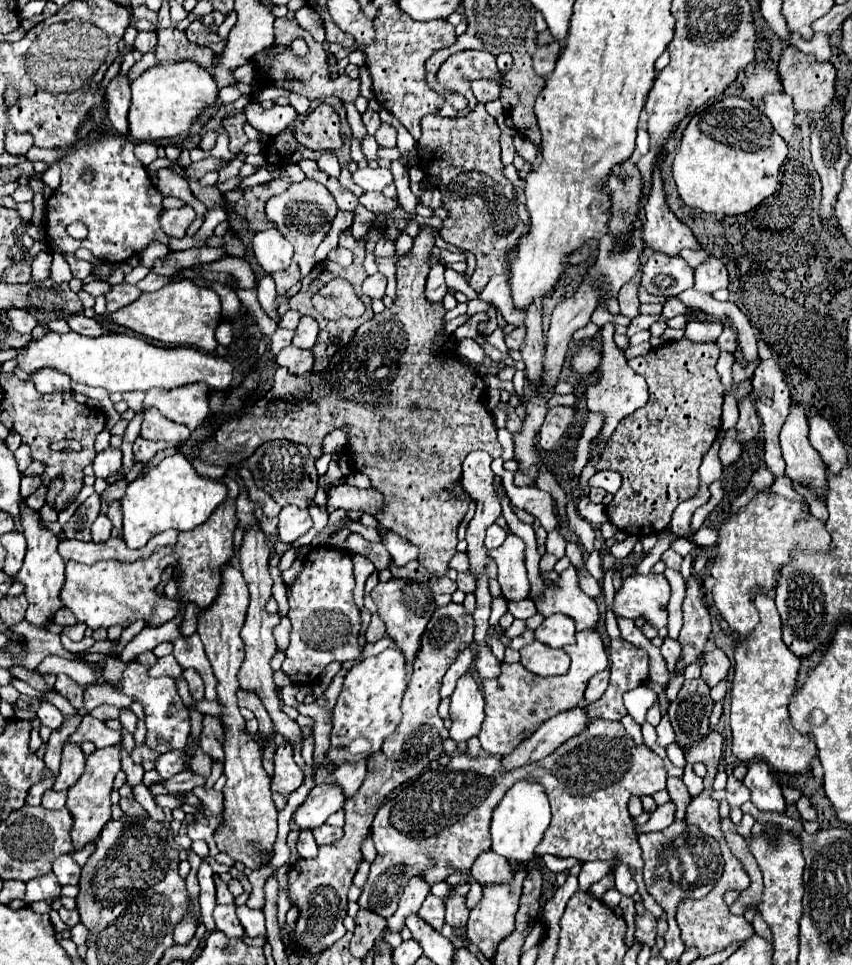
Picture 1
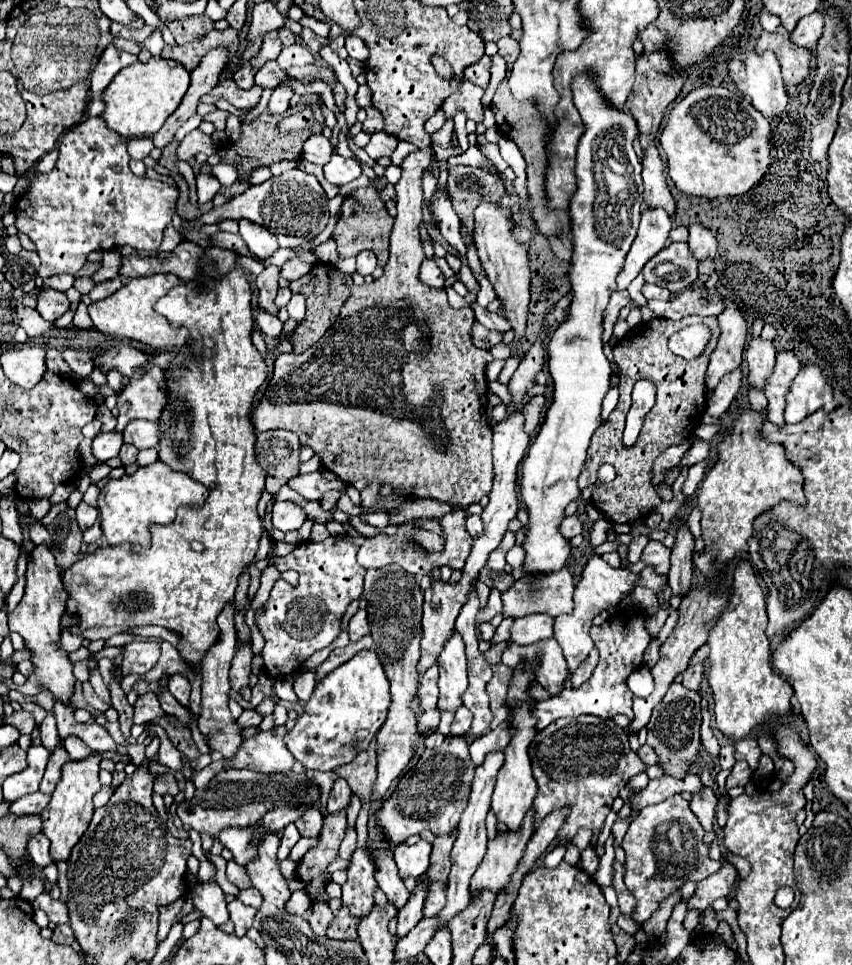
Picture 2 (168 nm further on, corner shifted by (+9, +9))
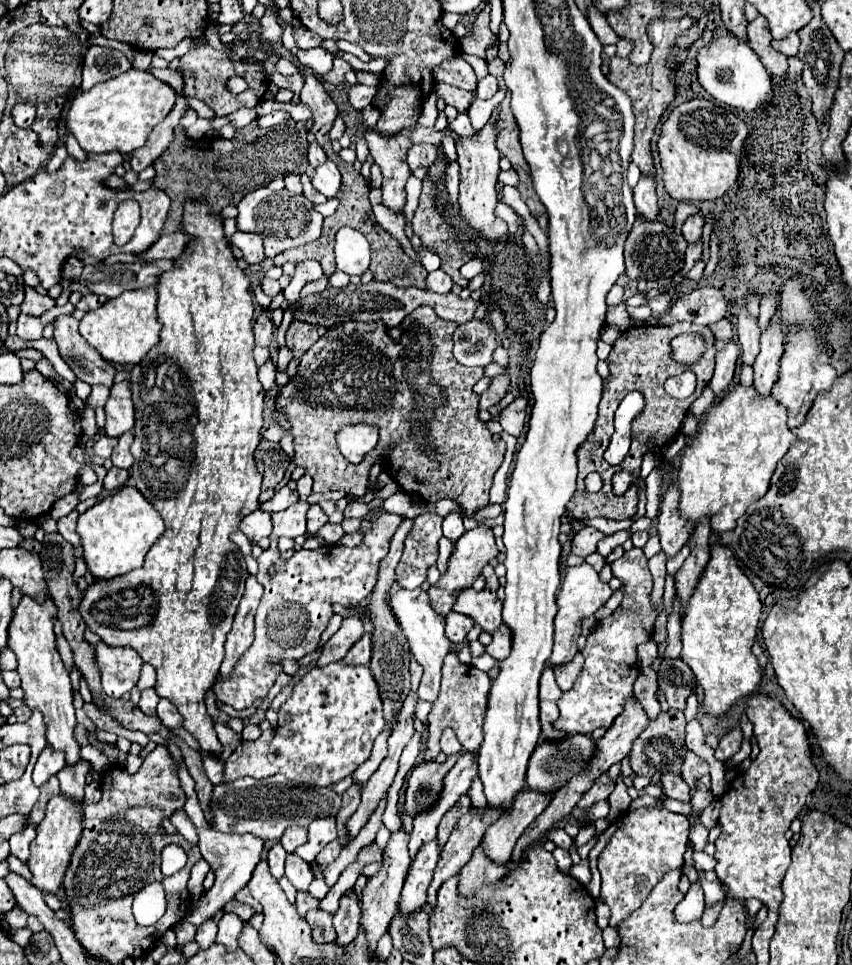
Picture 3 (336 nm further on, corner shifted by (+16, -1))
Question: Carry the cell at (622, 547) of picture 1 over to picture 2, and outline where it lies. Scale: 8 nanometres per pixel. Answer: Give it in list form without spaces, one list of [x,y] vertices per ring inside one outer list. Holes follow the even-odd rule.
[[[597,520],[595,524],[593,524],[593,528],[591,528],[591,544],[595,544],[595,546],[599,546],[599,544],[603,544],[605,540],[607,540],[607,530],[611,528],[611,522],[609,520]]]

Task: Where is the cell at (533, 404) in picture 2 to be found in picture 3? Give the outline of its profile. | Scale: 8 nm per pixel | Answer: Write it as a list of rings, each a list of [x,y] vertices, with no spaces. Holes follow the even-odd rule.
[[[516,398],[514,402],[510,402],[502,412],[500,412],[500,424],[504,428],[504,432],[512,434],[512,436],[520,436],[522,428],[524,428],[524,420],[526,420],[526,406],[528,400],[526,398]]]

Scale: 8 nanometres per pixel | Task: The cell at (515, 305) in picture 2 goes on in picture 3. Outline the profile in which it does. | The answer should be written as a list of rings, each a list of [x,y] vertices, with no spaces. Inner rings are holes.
[[[500,106],[494,108],[490,120],[486,122],[486,126],[482,130],[476,130],[474,136],[464,138],[458,136],[456,140],[456,148],[458,148],[458,164],[460,164],[460,212],[464,216],[464,220],[472,226],[476,236],[484,236],[492,242],[496,242],[500,236],[504,236],[508,232],[508,226],[504,220],[500,220],[494,214],[494,208],[498,204],[496,200],[496,180],[498,180],[498,172],[500,172],[500,152],[496,148],[496,136],[498,136],[498,112]]]

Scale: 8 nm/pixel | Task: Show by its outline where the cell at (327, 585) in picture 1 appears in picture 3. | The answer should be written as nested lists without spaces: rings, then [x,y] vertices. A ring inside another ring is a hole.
[[[382,512],[374,520],[372,530],[364,534],[362,544],[356,548],[322,544],[316,550],[298,550],[288,560],[282,560],[280,556],[270,556],[270,548],[264,550],[258,556],[260,570],[256,574],[258,582],[264,586],[264,596],[254,618],[256,638],[252,646],[240,656],[232,674],[220,676],[214,684],[216,700],[232,706],[234,710],[250,708],[256,700],[266,698],[268,690],[282,672],[282,666],[270,664],[270,658],[300,660],[302,656],[314,652],[320,642],[320,634],[326,630],[330,618],[334,616],[332,604],[342,604],[344,608],[348,608],[350,604],[358,604],[372,594],[380,562],[388,554],[390,538],[394,536],[402,520],[404,516],[400,514]],[[270,562],[276,568],[272,576],[268,574]]]

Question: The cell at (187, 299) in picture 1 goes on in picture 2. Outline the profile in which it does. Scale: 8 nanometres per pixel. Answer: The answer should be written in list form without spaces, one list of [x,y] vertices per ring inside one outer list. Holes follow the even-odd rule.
[[[155,274],[149,278],[133,278],[121,290],[111,294],[109,298],[89,304],[89,316],[95,324],[95,328],[105,332],[109,338],[119,336],[119,338],[129,338],[129,340],[141,340],[155,350],[181,348],[189,342],[187,328],[175,328],[165,316],[159,316],[153,310],[155,302],[179,284],[181,284],[181,280],[175,274]]]

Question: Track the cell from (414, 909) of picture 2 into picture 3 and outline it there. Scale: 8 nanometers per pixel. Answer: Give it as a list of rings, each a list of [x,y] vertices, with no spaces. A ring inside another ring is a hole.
[[[434,838],[432,842],[424,844],[418,850],[406,874],[404,888],[402,888],[402,900],[400,900],[402,914],[412,914],[426,904],[426,890],[428,890],[428,884],[432,882],[432,874],[434,874],[438,860],[440,860],[440,844]]]

